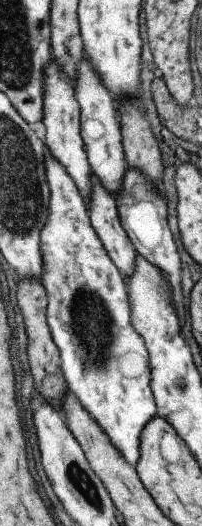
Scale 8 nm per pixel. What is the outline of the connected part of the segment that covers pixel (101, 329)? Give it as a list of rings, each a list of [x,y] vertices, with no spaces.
[[[52,156],[44,160],[44,165],[49,200],[47,216],[39,233],[41,284],[47,299],[45,320],[59,351],[59,366],[65,387],[104,431],[121,457],[134,466],[139,456],[141,431],[155,415],[155,403],[149,384],[148,354],[142,338],[131,326],[126,281],[92,229],[83,197],[64,167]]]

